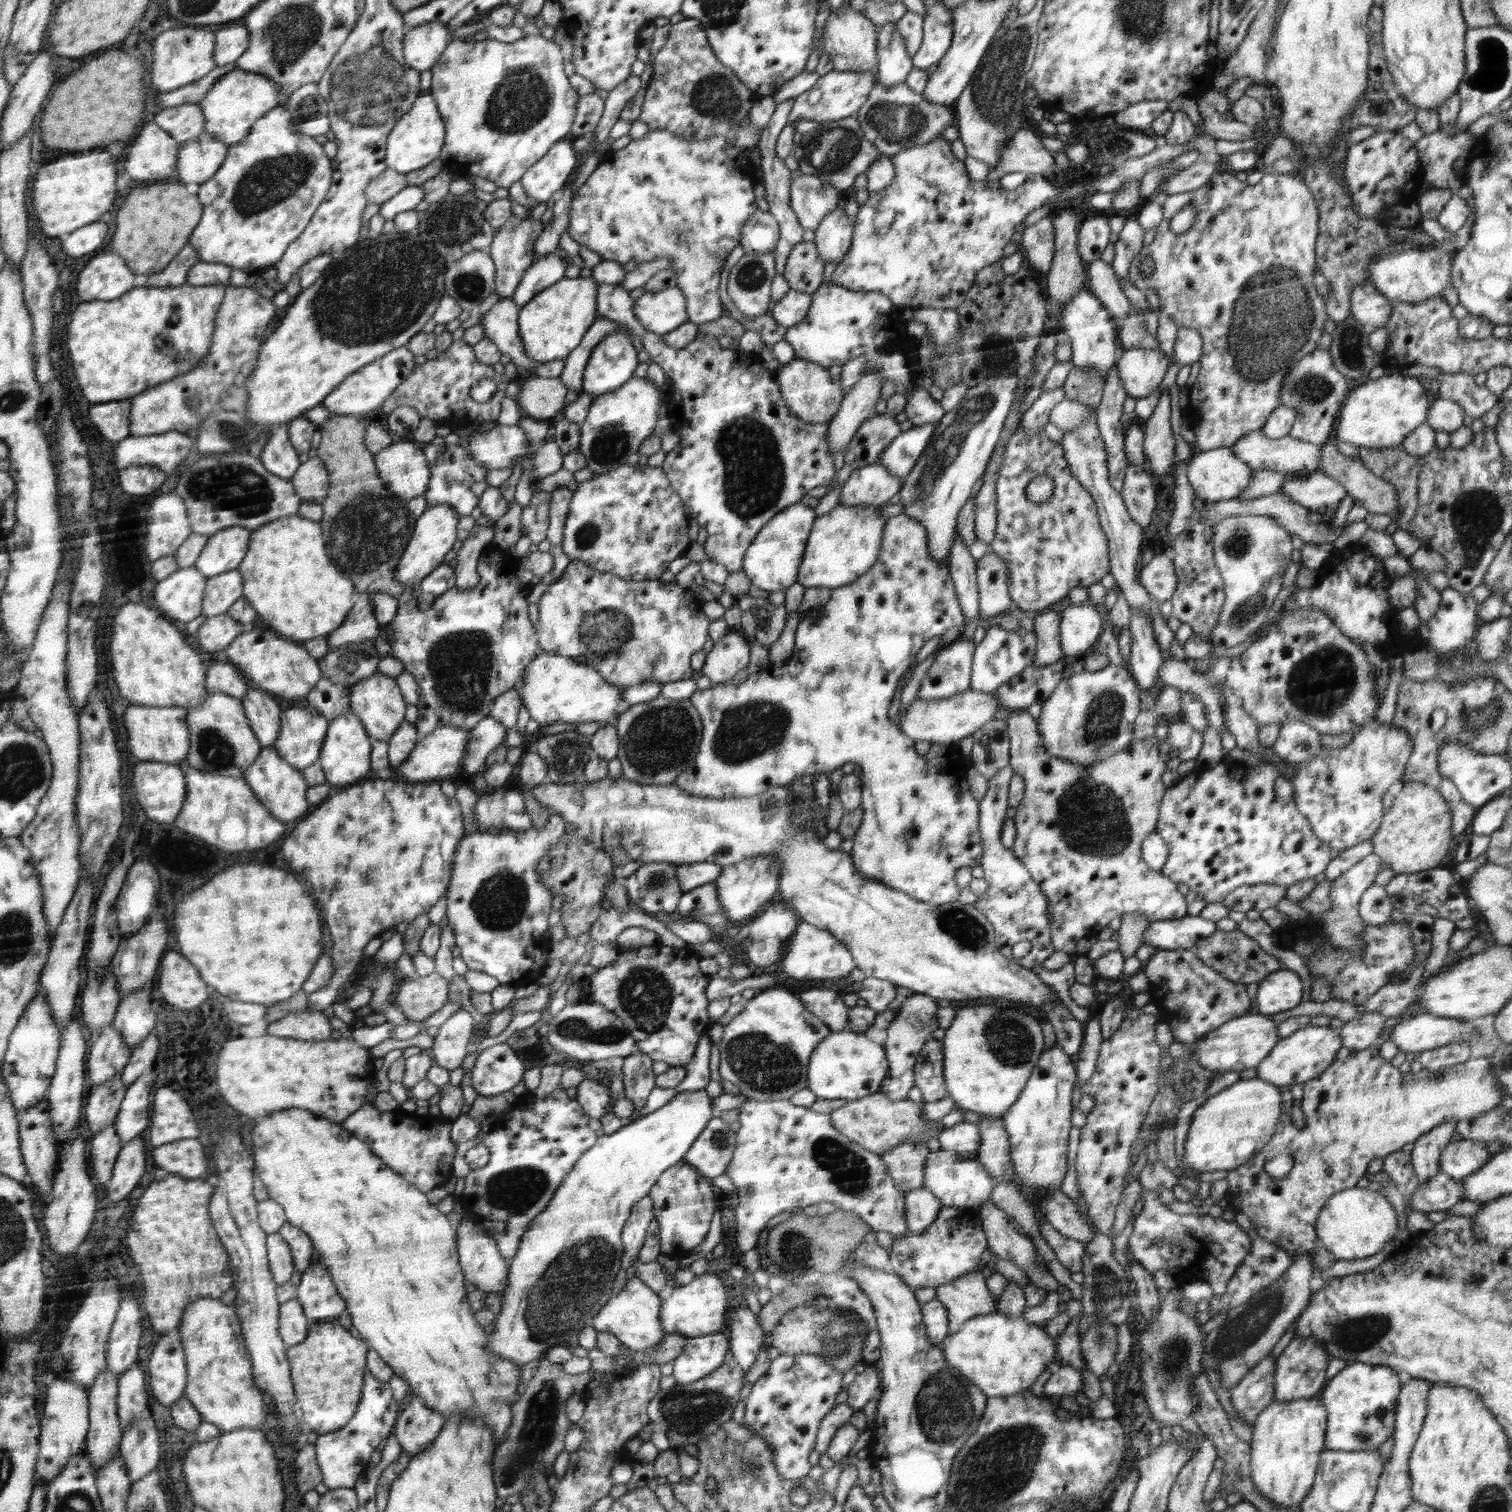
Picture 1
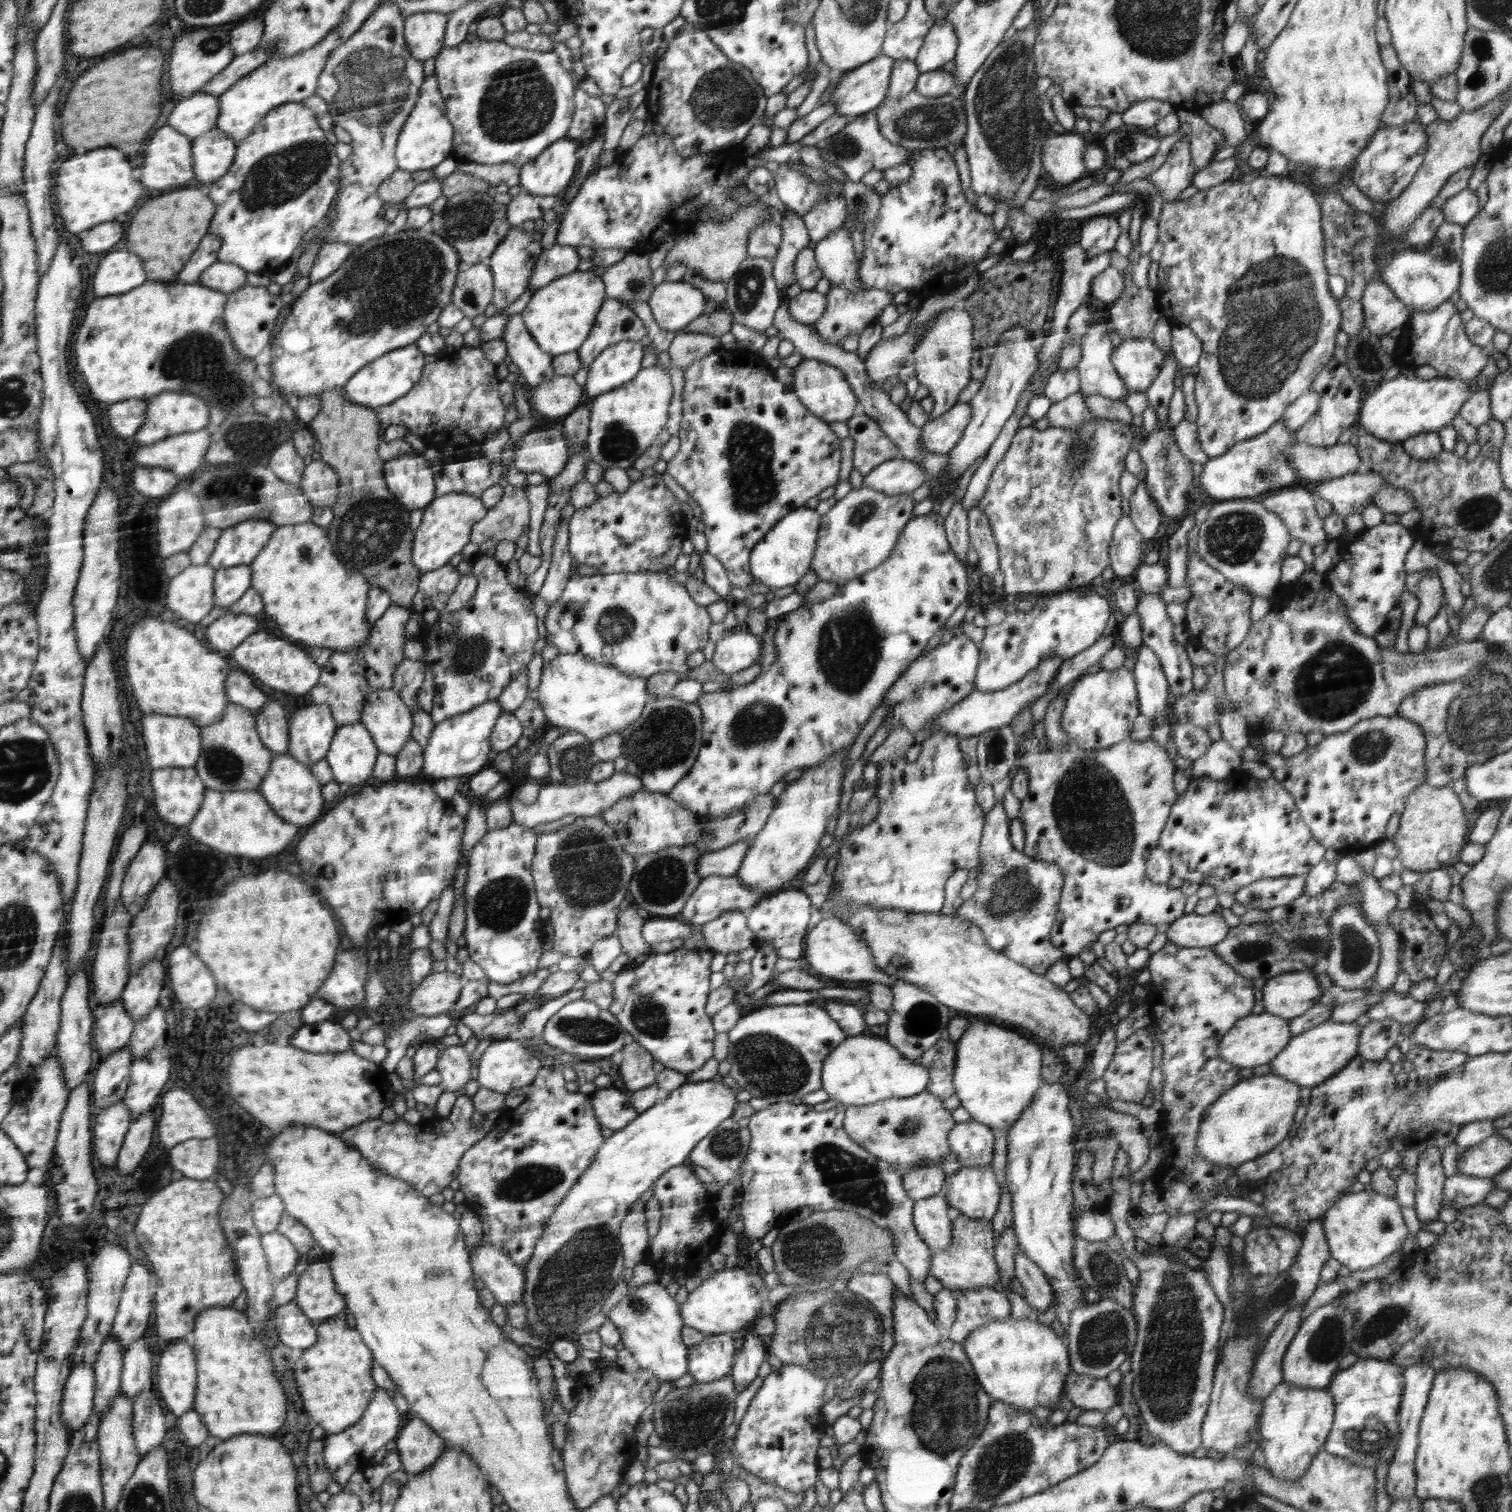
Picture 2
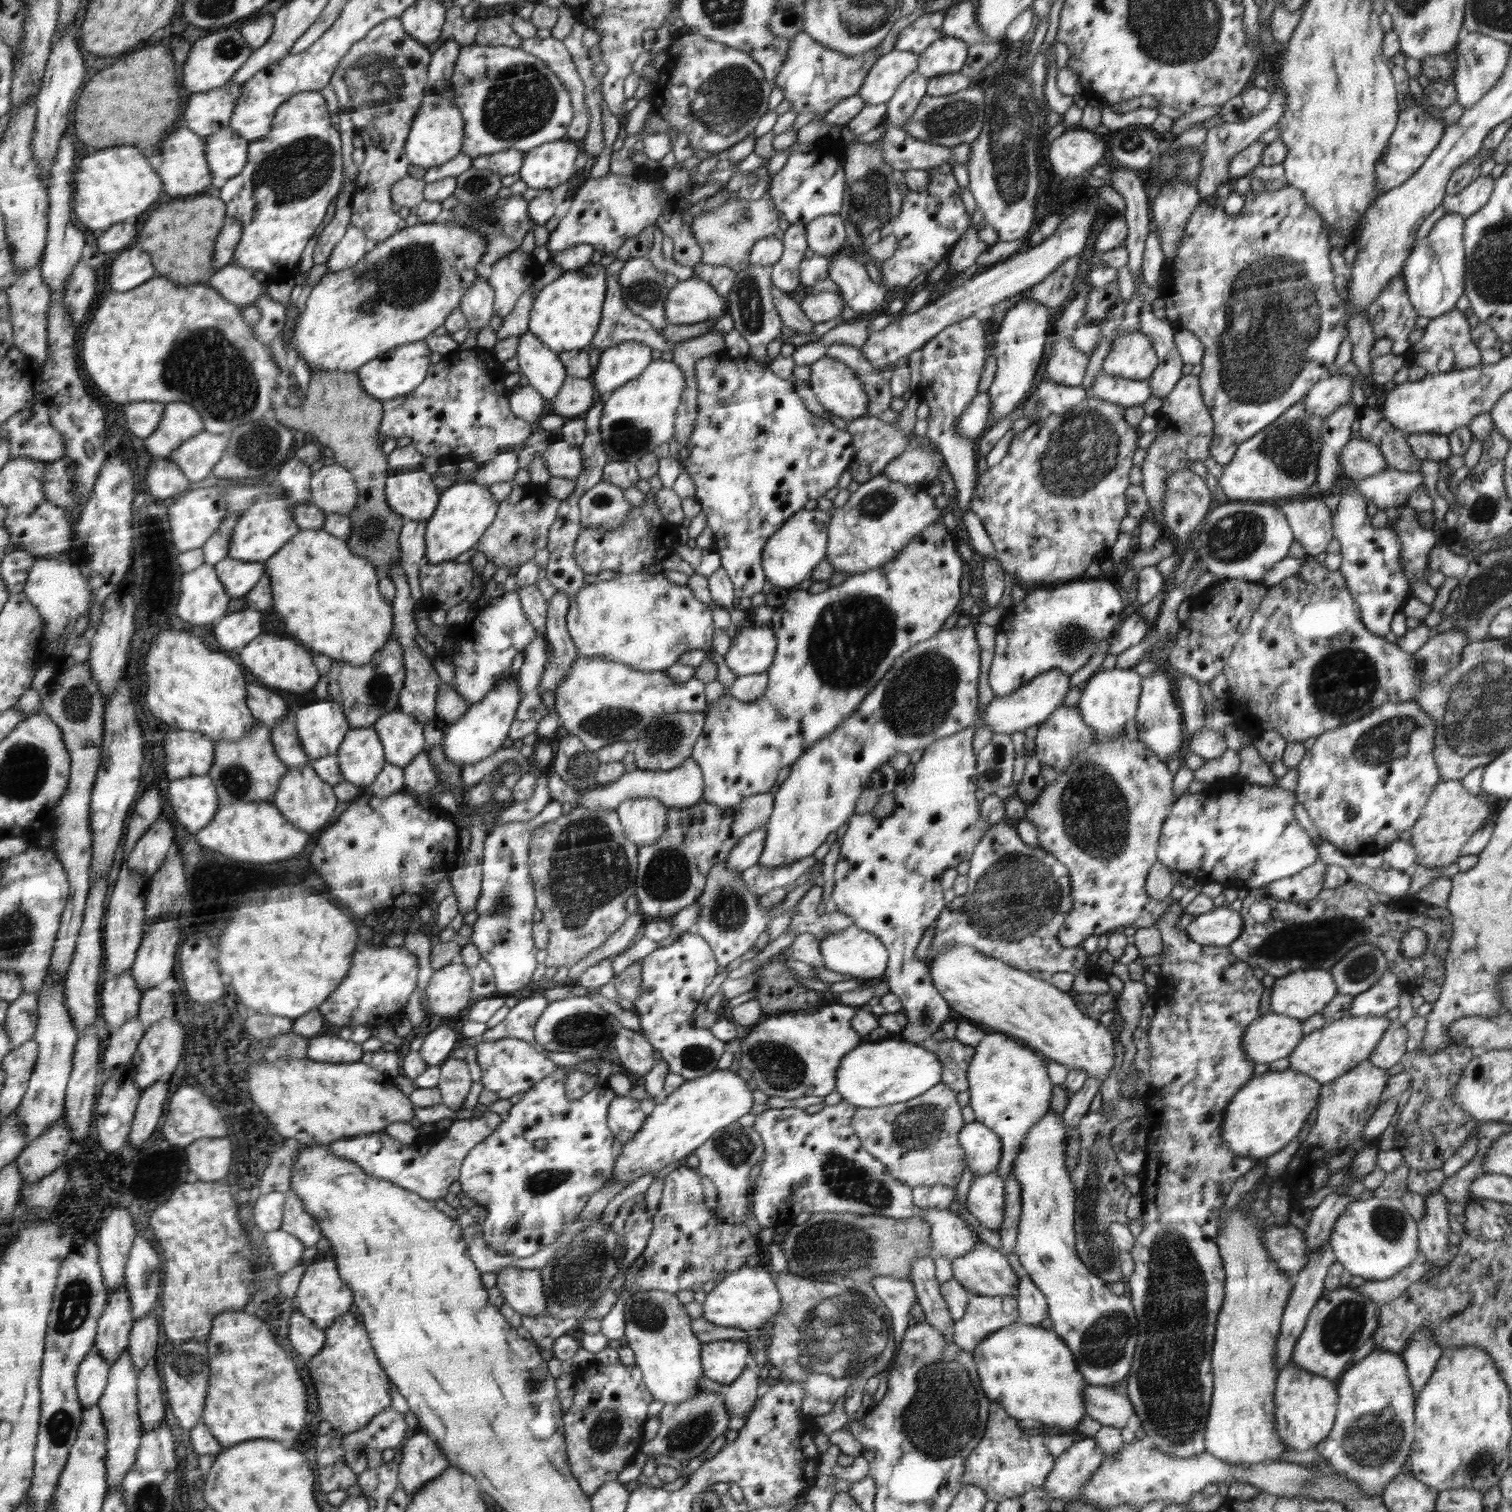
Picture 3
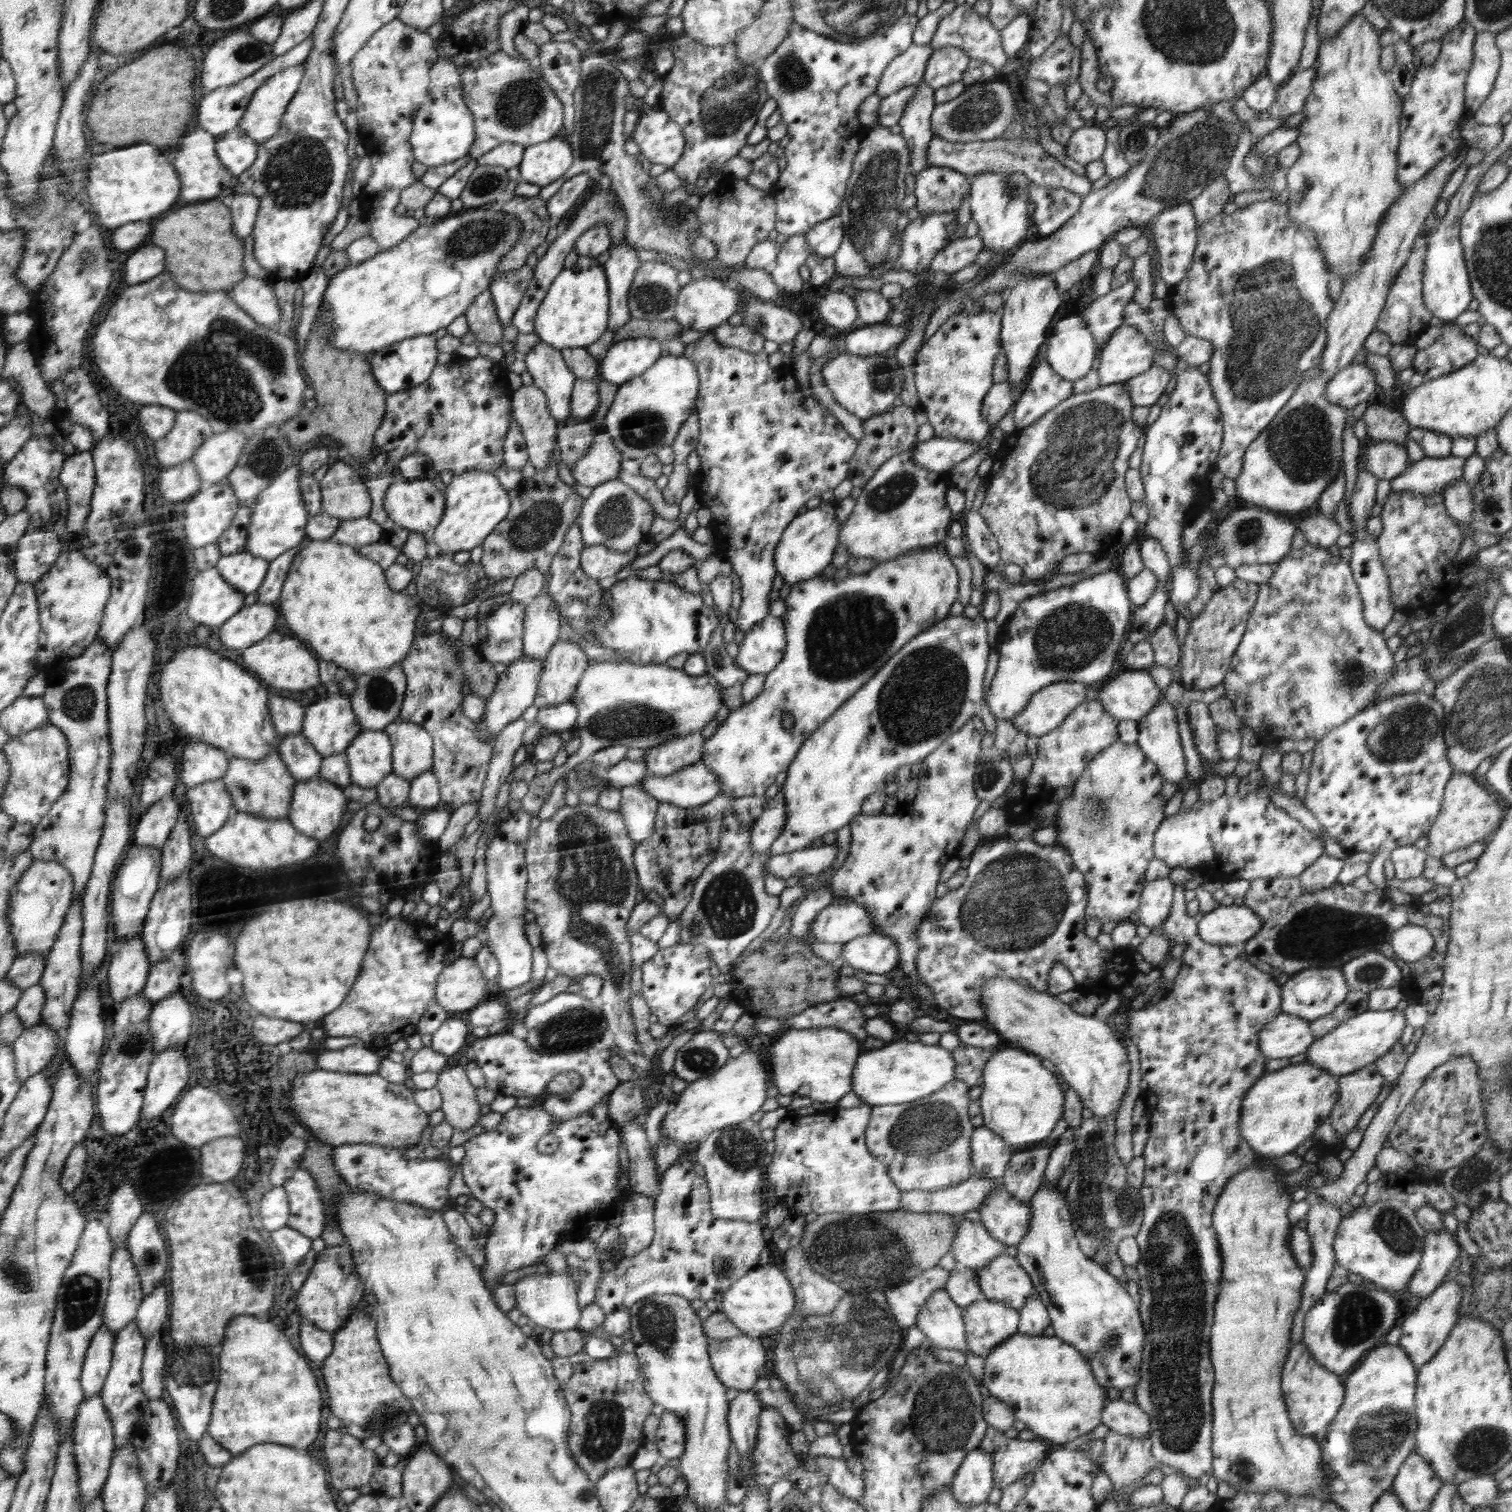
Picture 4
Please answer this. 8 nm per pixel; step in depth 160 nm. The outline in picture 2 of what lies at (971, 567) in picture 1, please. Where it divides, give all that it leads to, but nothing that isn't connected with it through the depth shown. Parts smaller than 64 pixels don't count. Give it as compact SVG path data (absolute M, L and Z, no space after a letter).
M958 501L945 519L945 533L951 550L954 551L956 558L964 565L968 564L966 554L971 549L967 528L967 512L964 510L961 501Z

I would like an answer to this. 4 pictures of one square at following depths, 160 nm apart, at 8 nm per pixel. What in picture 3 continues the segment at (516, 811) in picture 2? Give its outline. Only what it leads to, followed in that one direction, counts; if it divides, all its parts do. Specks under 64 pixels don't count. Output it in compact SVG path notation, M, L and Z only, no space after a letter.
M690 757L678 768L668 772L629 769L624 776L610 784L598 784L591 789L584 789L577 806L594 811L602 811L604 808L614 811L622 802L644 797L660 799L660 802L670 809L684 808L704 801L704 786L704 772L701 770L700 764Z

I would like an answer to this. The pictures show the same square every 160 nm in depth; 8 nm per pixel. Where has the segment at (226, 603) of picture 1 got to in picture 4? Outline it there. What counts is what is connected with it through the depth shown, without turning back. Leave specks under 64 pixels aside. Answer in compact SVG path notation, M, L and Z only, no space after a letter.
M242 550L239 553L222 555L215 567L226 582L248 594L260 588L269 572L269 561Z

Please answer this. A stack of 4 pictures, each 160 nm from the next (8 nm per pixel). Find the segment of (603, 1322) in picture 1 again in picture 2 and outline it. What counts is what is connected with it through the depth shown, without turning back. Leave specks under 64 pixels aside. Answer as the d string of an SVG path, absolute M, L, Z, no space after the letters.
M649 1283L638 1288L632 1288L627 1291L627 1295L623 1300L620 1300L608 1314L606 1318L616 1326L620 1333L620 1342L626 1350L629 1350L640 1365L640 1369L648 1370L657 1376L659 1381L663 1383L673 1382L689 1372L689 1354L690 1350L684 1342L682 1342L682 1312L678 1314L678 1302L666 1292L665 1288L658 1283Z

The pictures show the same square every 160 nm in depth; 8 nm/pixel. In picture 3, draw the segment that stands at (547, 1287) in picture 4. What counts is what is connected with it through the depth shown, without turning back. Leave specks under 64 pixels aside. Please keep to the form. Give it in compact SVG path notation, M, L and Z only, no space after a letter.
M503 1266L496 1271L496 1288L504 1295L504 1303L524 1315L545 1317L548 1299L542 1291L538 1269L519 1269Z

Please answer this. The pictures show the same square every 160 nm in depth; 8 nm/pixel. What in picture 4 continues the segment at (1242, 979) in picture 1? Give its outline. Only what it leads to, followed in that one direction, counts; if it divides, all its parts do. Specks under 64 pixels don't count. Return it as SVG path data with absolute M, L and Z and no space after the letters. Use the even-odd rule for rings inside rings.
M1273 877L1256 879L1250 882L1248 891L1243 896L1243 904L1254 911L1262 919L1262 926L1254 933L1248 942L1242 945L1242 951L1249 956L1256 956L1258 960L1270 964L1277 972L1295 974L1308 968L1332 967L1341 968L1349 960L1358 958L1369 951L1379 951L1390 958L1400 968L1403 980L1397 987L1403 998L1409 1002L1421 1004L1432 1014L1440 1002L1443 987L1444 959L1450 943L1450 915L1452 899L1450 895L1429 903L1395 904L1388 897L1360 891L1352 885L1336 883L1333 886L1316 892L1306 892L1300 887L1298 877ZM1407 924L1423 926L1430 931L1435 939L1435 946L1427 957L1416 962L1405 962L1394 955L1391 946L1392 933Z

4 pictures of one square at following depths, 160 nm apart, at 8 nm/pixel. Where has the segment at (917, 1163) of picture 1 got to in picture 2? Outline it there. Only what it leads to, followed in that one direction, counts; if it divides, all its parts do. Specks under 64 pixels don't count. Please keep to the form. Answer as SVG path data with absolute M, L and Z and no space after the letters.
M924 1165L919 1169L910 1171L901 1179L904 1190L909 1197L917 1201L918 1199L942 1194L940 1190L943 1188L945 1177L942 1168L934 1165Z

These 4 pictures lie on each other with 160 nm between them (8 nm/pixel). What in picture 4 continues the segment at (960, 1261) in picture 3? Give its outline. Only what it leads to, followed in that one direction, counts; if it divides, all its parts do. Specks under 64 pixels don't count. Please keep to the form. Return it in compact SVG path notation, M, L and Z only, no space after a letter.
M1000 1255L976 1269L978 1287L987 1300L1002 1302L1020 1311L1035 1293L1030 1277L1016 1257Z

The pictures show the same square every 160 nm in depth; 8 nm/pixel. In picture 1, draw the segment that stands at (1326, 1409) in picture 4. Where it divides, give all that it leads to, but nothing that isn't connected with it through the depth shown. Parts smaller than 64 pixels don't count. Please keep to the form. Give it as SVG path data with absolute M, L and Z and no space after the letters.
M1319 1396L1311 1398L1298 1398L1296 1400L1273 1400L1265 1406L1254 1421L1252 1432L1250 1476L1253 1485L1262 1496L1273 1500L1277 1506L1299 1506L1312 1488L1320 1453L1325 1449L1325 1436L1327 1428L1326 1409Z

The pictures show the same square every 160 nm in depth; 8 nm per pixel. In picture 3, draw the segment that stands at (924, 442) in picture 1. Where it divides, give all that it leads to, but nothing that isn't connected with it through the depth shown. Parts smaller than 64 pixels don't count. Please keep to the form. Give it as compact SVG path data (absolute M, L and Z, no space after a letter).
M989 392L979 393L958 417L955 424L957 433L968 438L982 436L988 428L990 410L992 410L992 405L990 405Z

